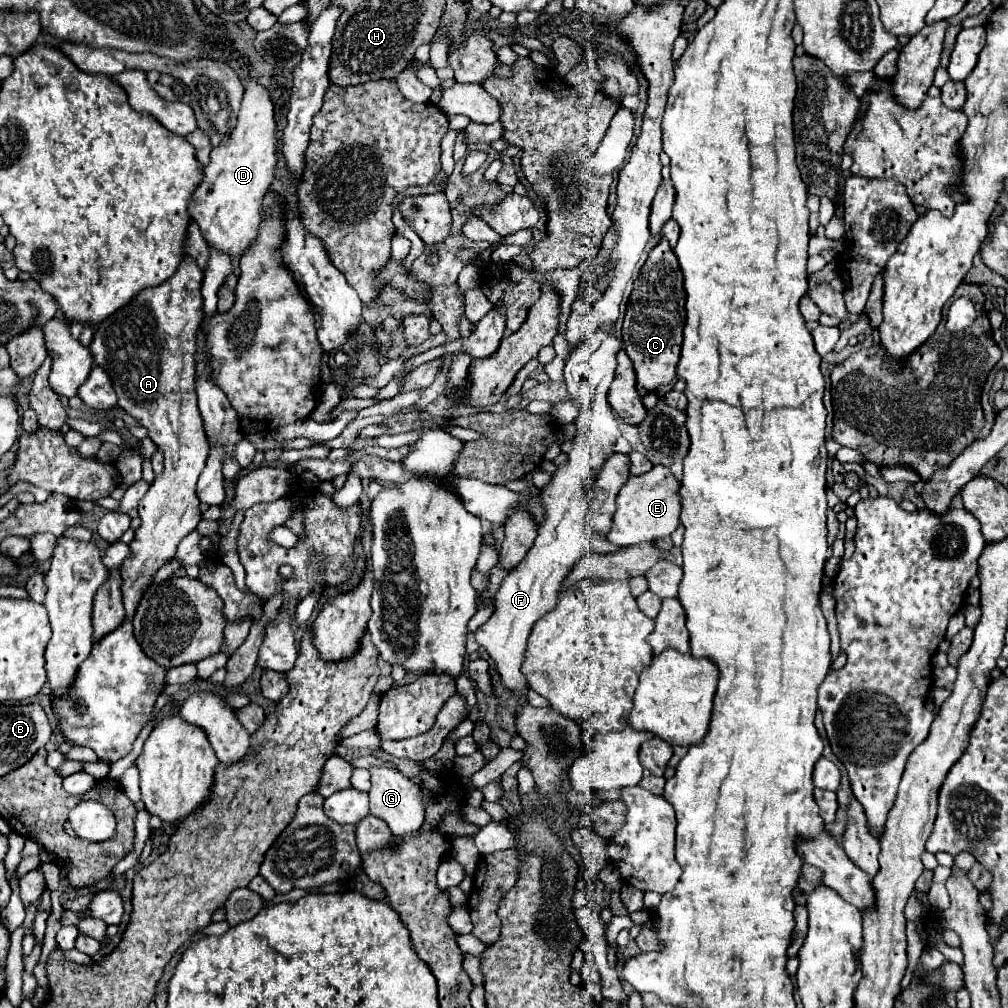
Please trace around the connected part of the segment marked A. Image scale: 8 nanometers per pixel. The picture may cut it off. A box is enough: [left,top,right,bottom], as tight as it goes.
[88,256,210,620]

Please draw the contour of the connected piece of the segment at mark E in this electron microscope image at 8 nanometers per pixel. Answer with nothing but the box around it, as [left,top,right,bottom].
[608,466,680,546]

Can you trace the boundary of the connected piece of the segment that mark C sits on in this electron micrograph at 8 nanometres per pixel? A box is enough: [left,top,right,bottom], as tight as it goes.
[622,238,686,396]

